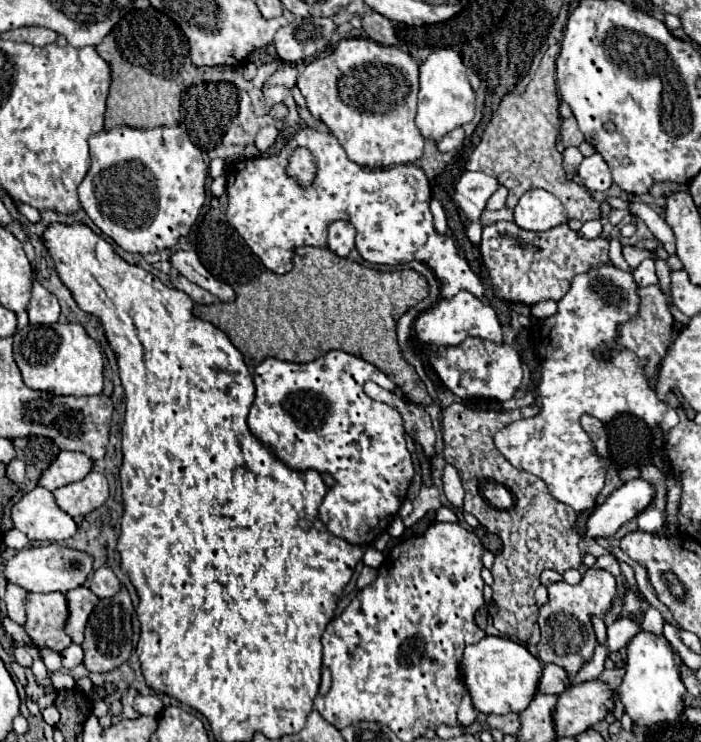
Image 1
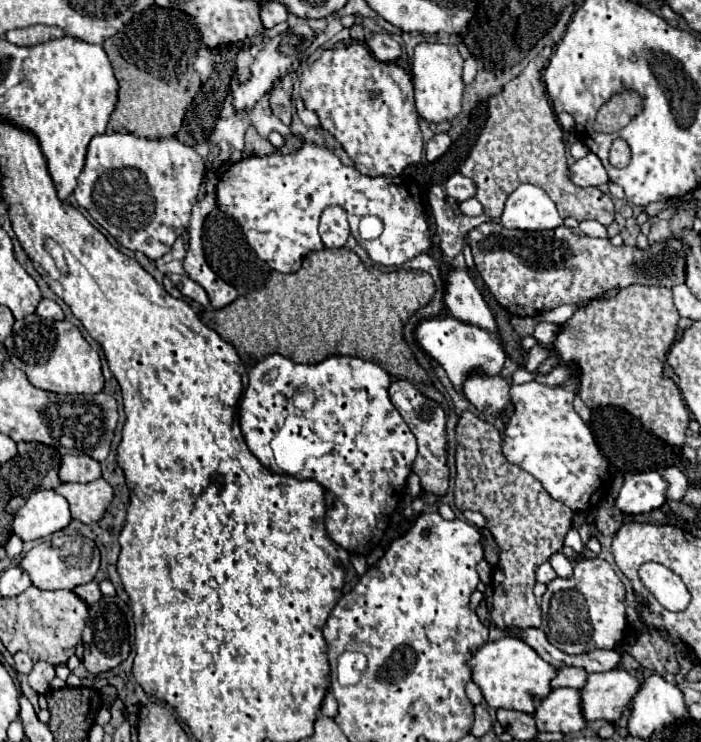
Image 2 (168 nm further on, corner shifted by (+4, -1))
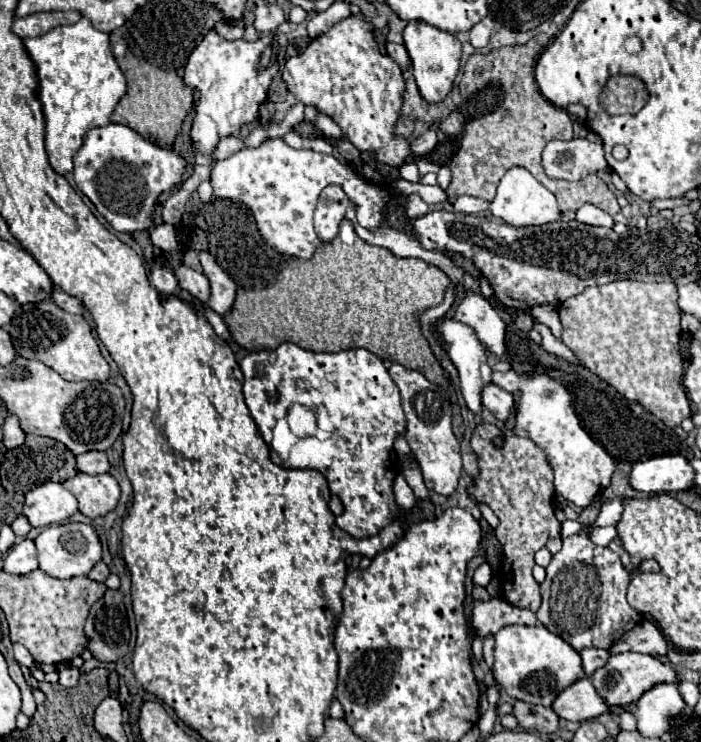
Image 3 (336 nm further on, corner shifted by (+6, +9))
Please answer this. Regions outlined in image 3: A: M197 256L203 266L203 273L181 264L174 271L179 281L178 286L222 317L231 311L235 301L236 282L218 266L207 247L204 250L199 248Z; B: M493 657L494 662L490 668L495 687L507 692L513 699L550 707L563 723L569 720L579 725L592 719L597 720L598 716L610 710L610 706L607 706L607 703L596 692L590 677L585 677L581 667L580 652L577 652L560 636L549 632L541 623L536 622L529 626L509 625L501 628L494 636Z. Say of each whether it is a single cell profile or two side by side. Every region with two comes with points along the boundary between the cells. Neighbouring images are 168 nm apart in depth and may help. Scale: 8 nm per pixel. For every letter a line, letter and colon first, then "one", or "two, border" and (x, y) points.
A: two, border (203, 273), (209, 282), (209, 297), (204, 303)
B: two, border (584, 677), (579, 677), (573, 681), (551, 702), (550, 706)

